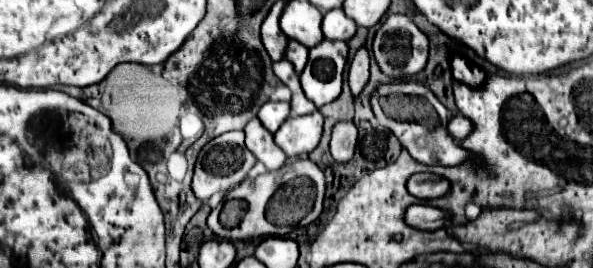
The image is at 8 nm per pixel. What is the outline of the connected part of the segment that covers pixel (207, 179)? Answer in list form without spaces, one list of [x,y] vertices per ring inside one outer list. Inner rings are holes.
[[[230,131],[230,133],[224,133],[220,137],[212,139],[210,143],[206,143],[202,147],[202,151],[196,159],[194,177],[192,177],[192,191],[194,191],[196,199],[208,201],[214,193],[228,191],[230,187],[238,185],[240,181],[244,181],[244,177],[254,167],[254,163],[256,163],[256,157],[246,149],[242,131]]]

